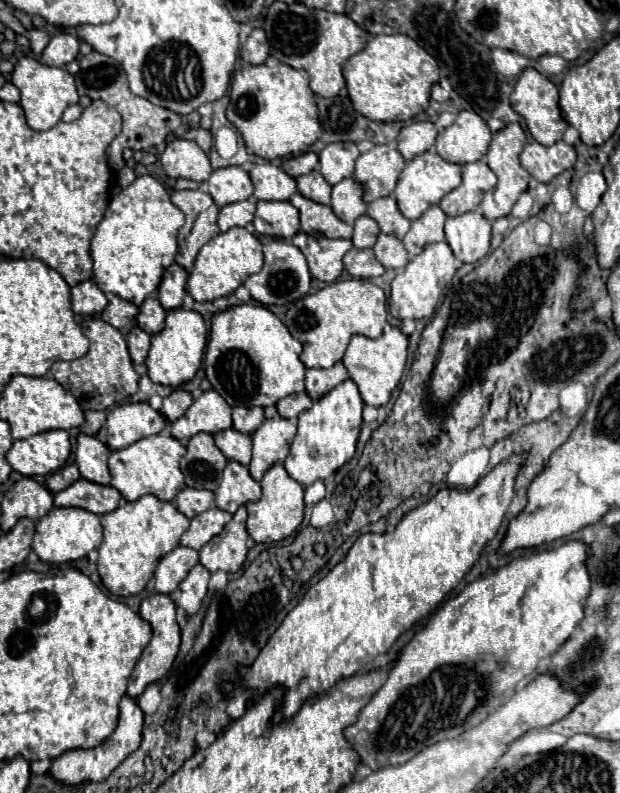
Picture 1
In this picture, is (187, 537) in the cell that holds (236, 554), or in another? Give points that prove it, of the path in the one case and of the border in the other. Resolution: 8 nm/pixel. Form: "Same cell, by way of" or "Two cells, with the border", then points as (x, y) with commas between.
Two cells, with the border (199, 551), (208, 542), (211, 542), (211, 539), (214, 539), (223, 532), (223, 529), (232, 520), (233, 515)

